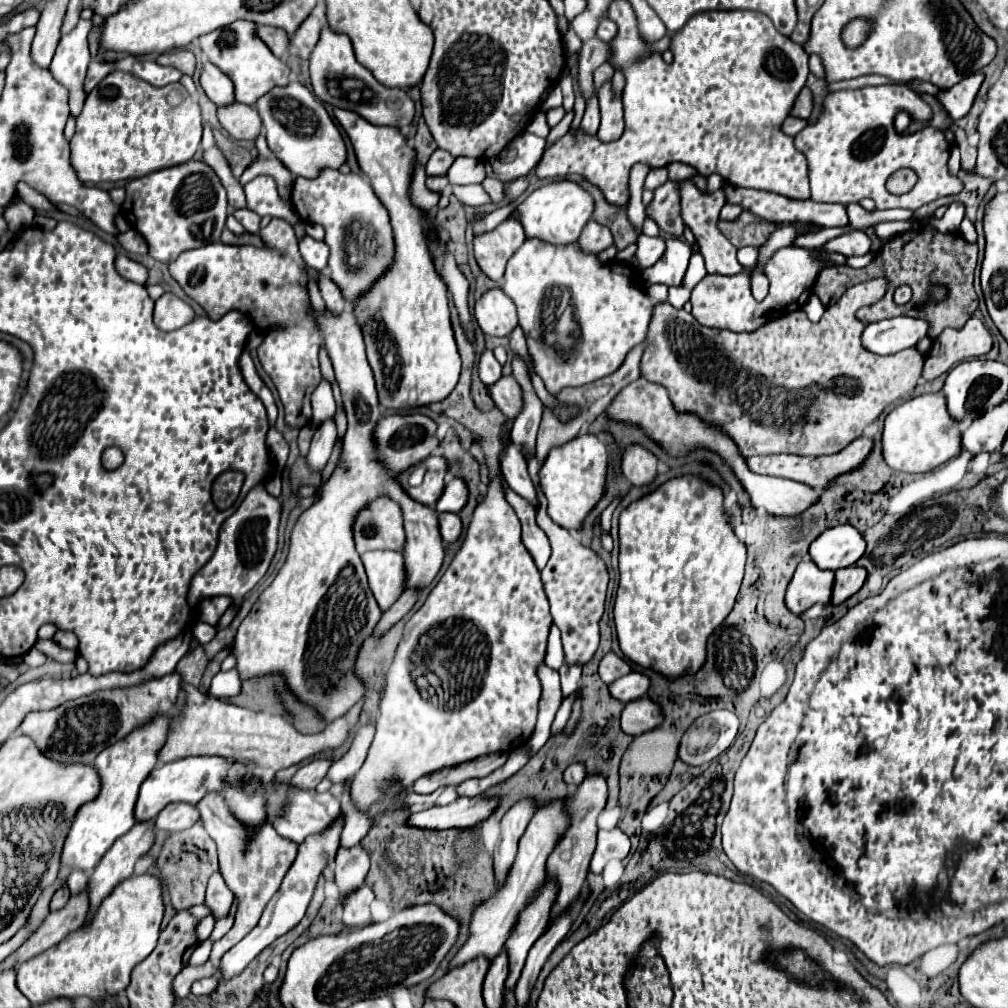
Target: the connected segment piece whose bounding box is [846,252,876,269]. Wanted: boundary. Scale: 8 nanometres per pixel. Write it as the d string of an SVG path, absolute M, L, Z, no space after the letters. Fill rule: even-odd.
M869 252L864 256L852 256L848 257L846 265L855 269L863 268L867 266L875 258L876 253Z

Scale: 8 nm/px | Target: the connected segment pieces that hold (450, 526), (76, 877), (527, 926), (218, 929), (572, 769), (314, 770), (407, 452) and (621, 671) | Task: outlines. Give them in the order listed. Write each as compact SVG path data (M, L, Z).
M441 513L439 515L439 529L441 529L443 541L455 543L461 537L463 523L461 523L461 519L459 519L457 513Z
M71 871L69 879L67 879L67 887L73 891L73 895L79 895L87 885L87 873L83 871Z
M545 879L545 885L541 887L537 899L521 911L519 923L505 943L505 951L509 955L509 975L505 981L507 991L515 989L515 983L521 975L521 969L525 965L525 957L527 957L529 949L543 935L543 931L547 927L549 909L553 905L555 893L557 893L555 883L551 879Z
M227 915L227 917L223 917L223 919L217 919L217 923L215 923L215 929L213 929L213 933L211 933L211 941L219 941L229 929L231 929L231 925L233 925L233 915Z
M571 763L567 769L565 769L565 783L569 787L579 787L583 783L583 779L587 777L587 771L585 771L585 763Z
M319 759L319 761L311 761L307 765L303 765L291 779L289 789L299 789L299 791L309 791L313 787L317 787L317 783L325 777L327 769L329 769L331 761L327 759Z
M411 413L411 415L391 415L391 417L383 417L377 423L375 429L375 437L377 437L377 449L379 449L379 457L385 463L385 467L391 473L401 473L411 469L413 465L421 463L423 459L427 459L435 449L439 449L441 441L437 437L437 423L421 413Z
M609 651L599 663L599 677L607 685L611 685L615 679L619 679L619 677L623 677L627 673L631 673L631 665L623 657L613 653L613 651Z

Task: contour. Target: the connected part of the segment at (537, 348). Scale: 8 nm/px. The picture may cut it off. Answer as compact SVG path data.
M525 239L507 263L501 289L517 307L519 325L525 331L535 371L553 395L563 387L581 387L611 375L623 363L627 351L645 339L655 307L649 295L639 287L639 273L633 267L616 261L603 263L599 255L581 251L577 243L553 247L553 243Z

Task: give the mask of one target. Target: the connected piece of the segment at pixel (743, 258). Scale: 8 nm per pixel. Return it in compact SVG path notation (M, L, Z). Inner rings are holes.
M743 247L743 249L739 249L739 253L737 253L737 259L745 265L745 267L751 267L751 265L755 265L755 261L757 261L757 247Z

